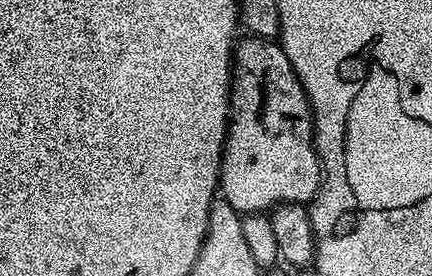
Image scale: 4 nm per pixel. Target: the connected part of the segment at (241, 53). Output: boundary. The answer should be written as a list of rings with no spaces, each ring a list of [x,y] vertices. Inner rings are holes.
[[[243,35],[235,43],[232,53],[232,79],[230,82],[230,122],[226,144],[222,148],[222,174],[220,177],[220,196],[227,200],[239,214],[266,214],[271,210],[288,204],[309,205],[318,189],[322,186],[322,162],[318,158],[318,151],[314,148],[314,112],[310,108],[310,99],[306,97],[304,86],[292,66],[288,62],[288,54],[284,54],[281,43],[265,40],[259,36]]]

